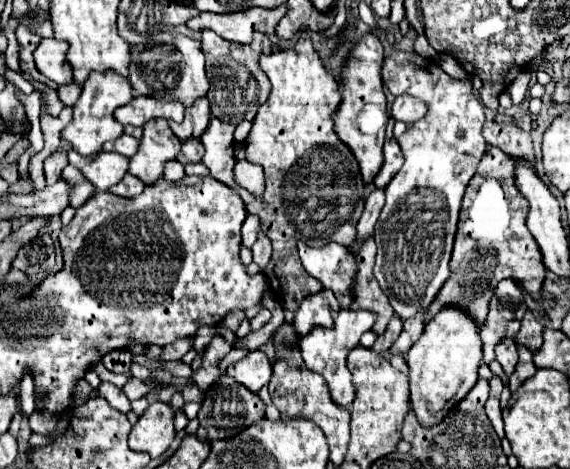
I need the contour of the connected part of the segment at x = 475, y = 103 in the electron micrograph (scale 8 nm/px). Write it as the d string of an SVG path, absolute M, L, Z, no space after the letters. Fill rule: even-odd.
M393 51L383 61L381 77L393 95L411 95L423 99L431 109L427 117L411 123L407 131L397 139L405 155L405 163L385 189L387 203L379 215L379 221L375 225L375 235L373 235L377 243L377 261L373 267L375 279L379 281L381 289L389 297L395 315L401 321L407 321L409 317L413 317L419 311L425 311L431 305L441 285L449 277L449 259L451 259L453 239L457 231L461 199L469 179L475 175L475 169L487 149L487 141L481 135L481 127L485 123L485 107L473 95L471 77L465 77L461 81L451 79L435 61L427 61L417 53Z

